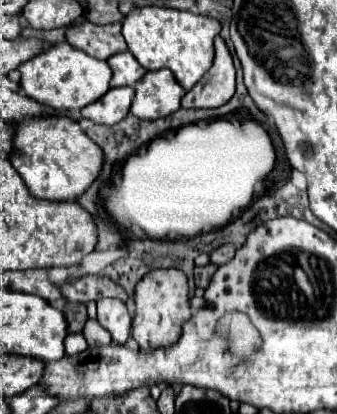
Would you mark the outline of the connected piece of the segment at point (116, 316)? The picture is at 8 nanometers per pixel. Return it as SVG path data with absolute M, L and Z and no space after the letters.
M102 298L98 300L98 322L106 328L116 344L124 344L130 338L130 314L122 300Z

